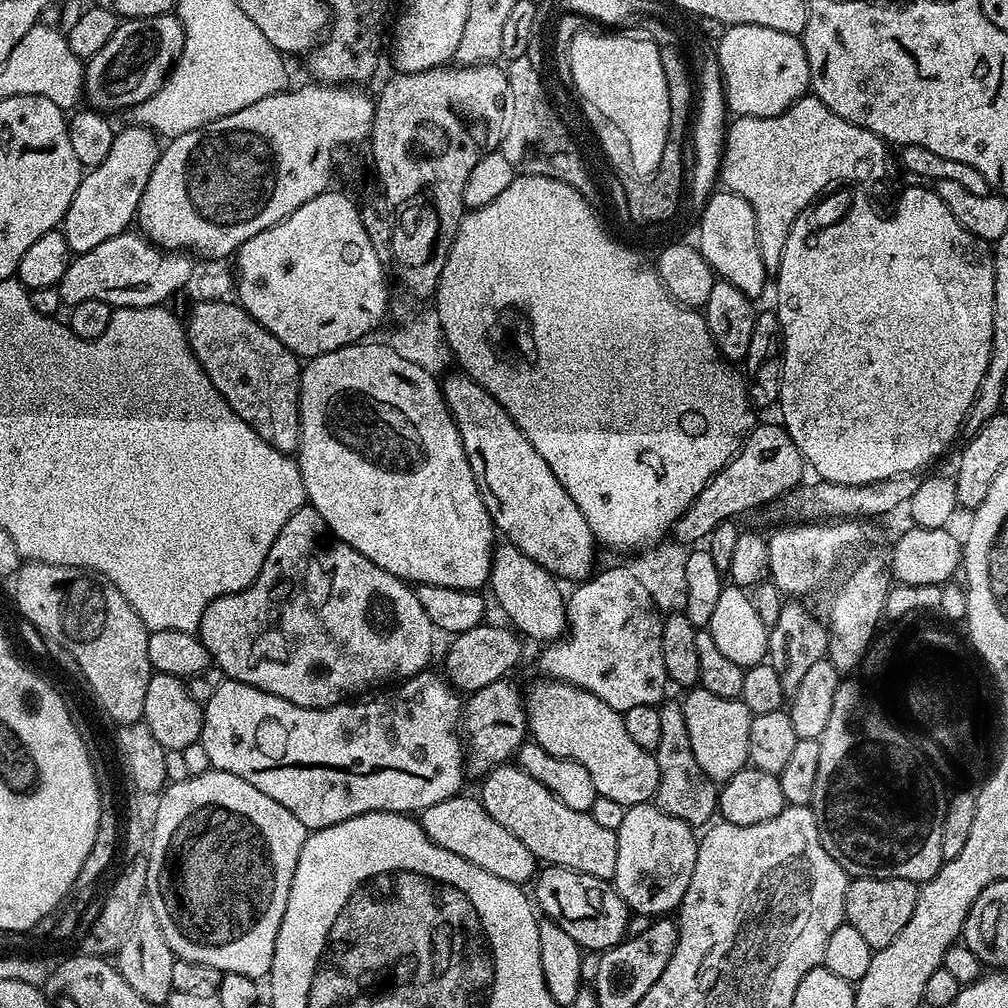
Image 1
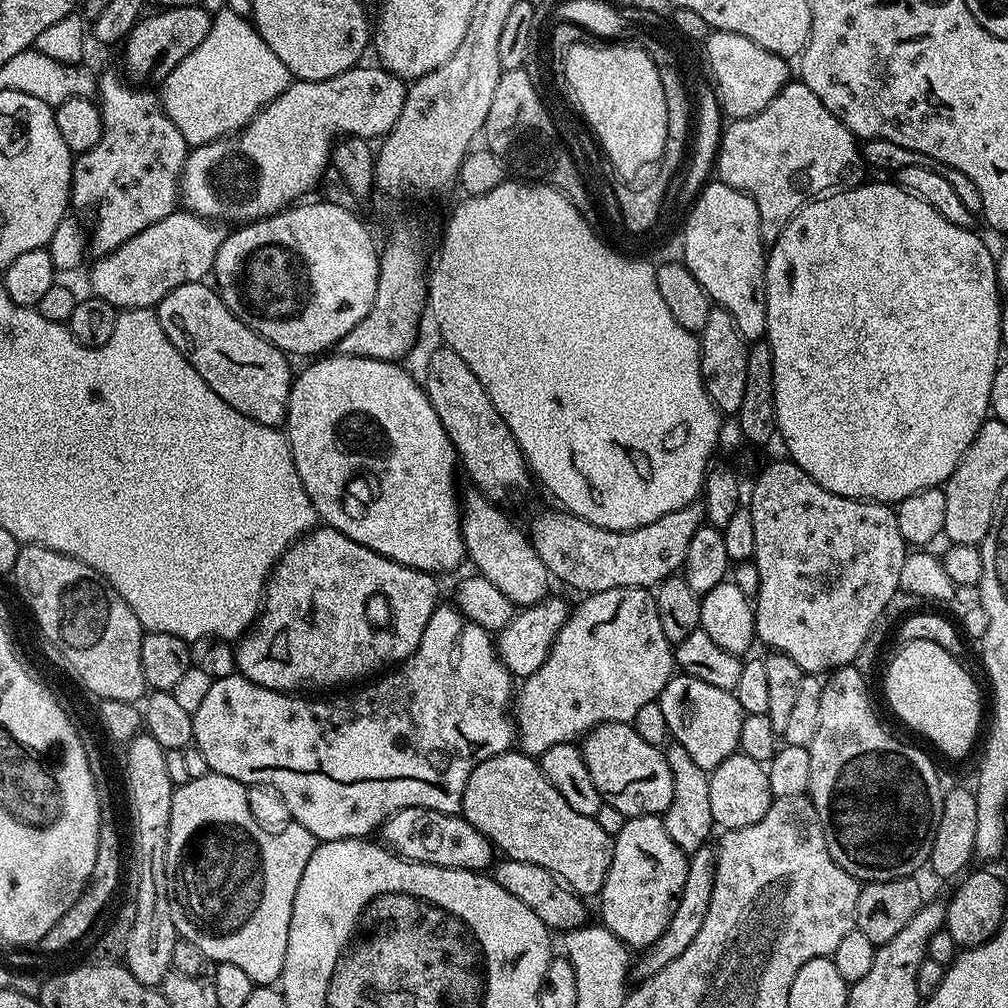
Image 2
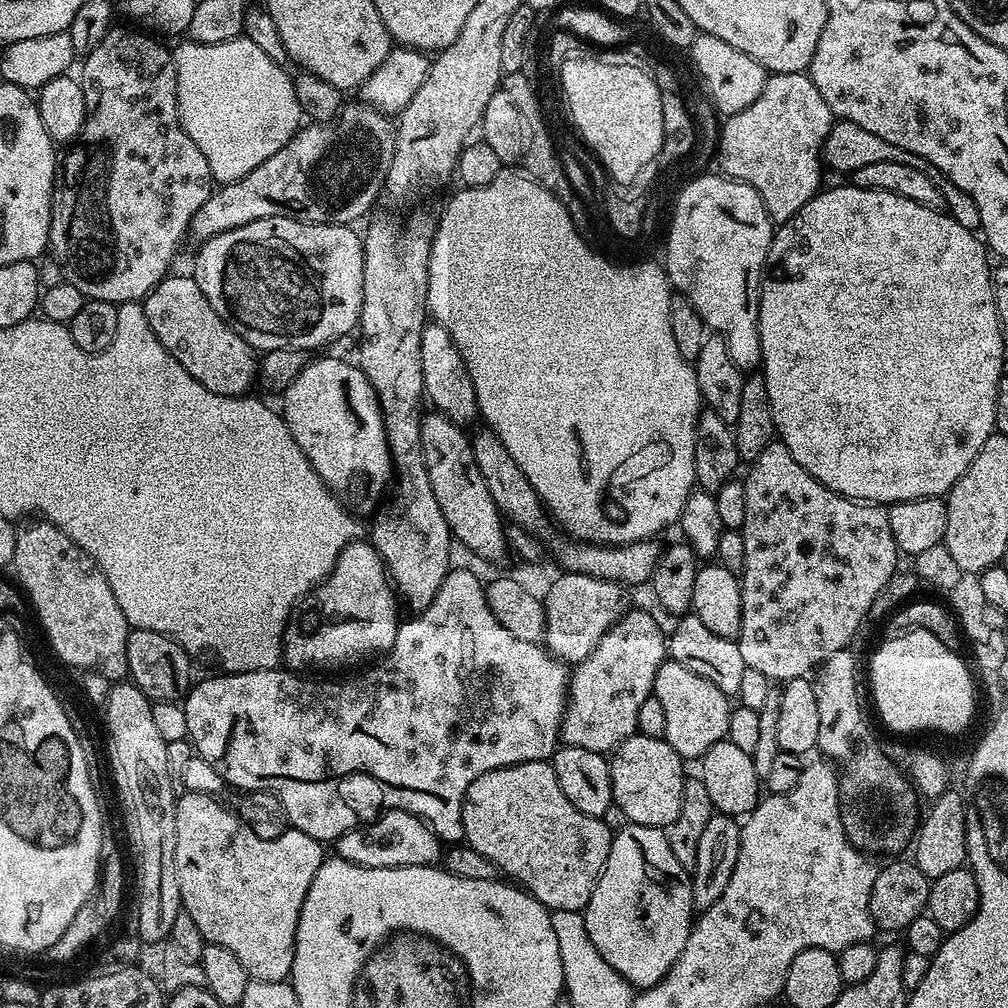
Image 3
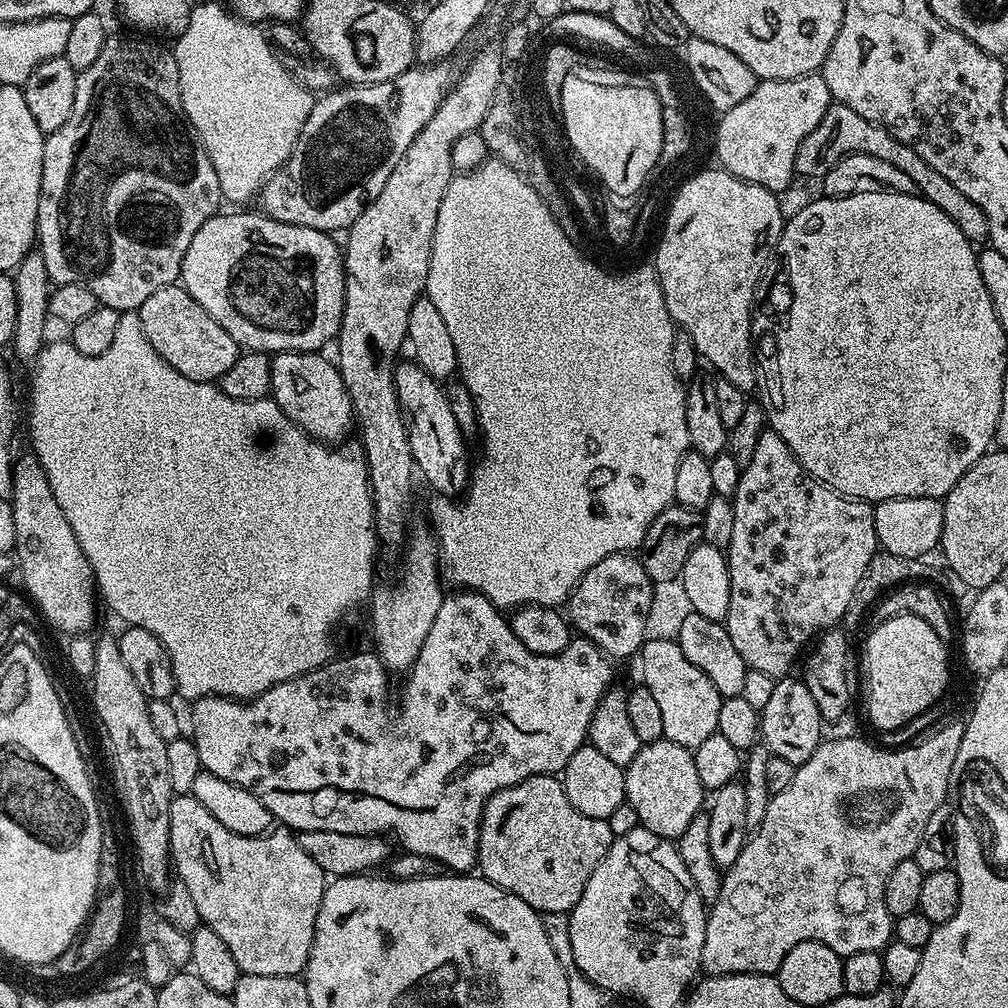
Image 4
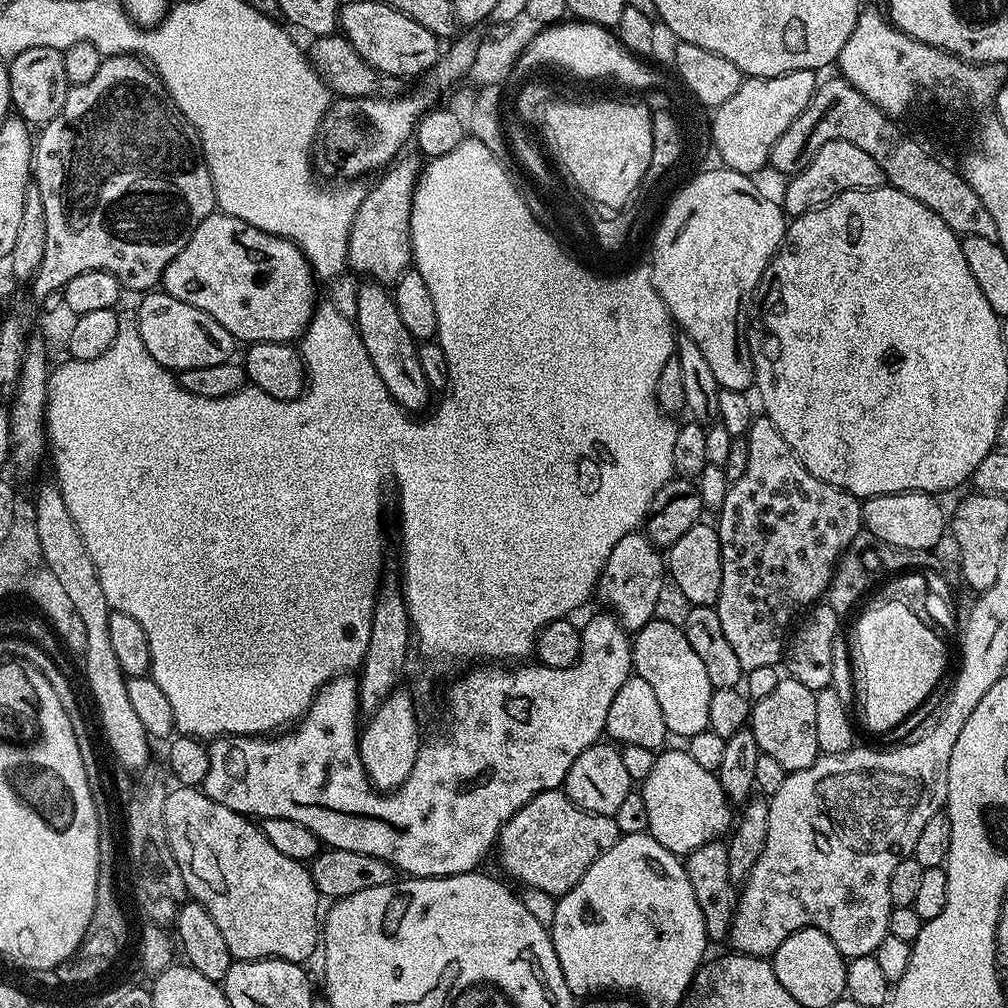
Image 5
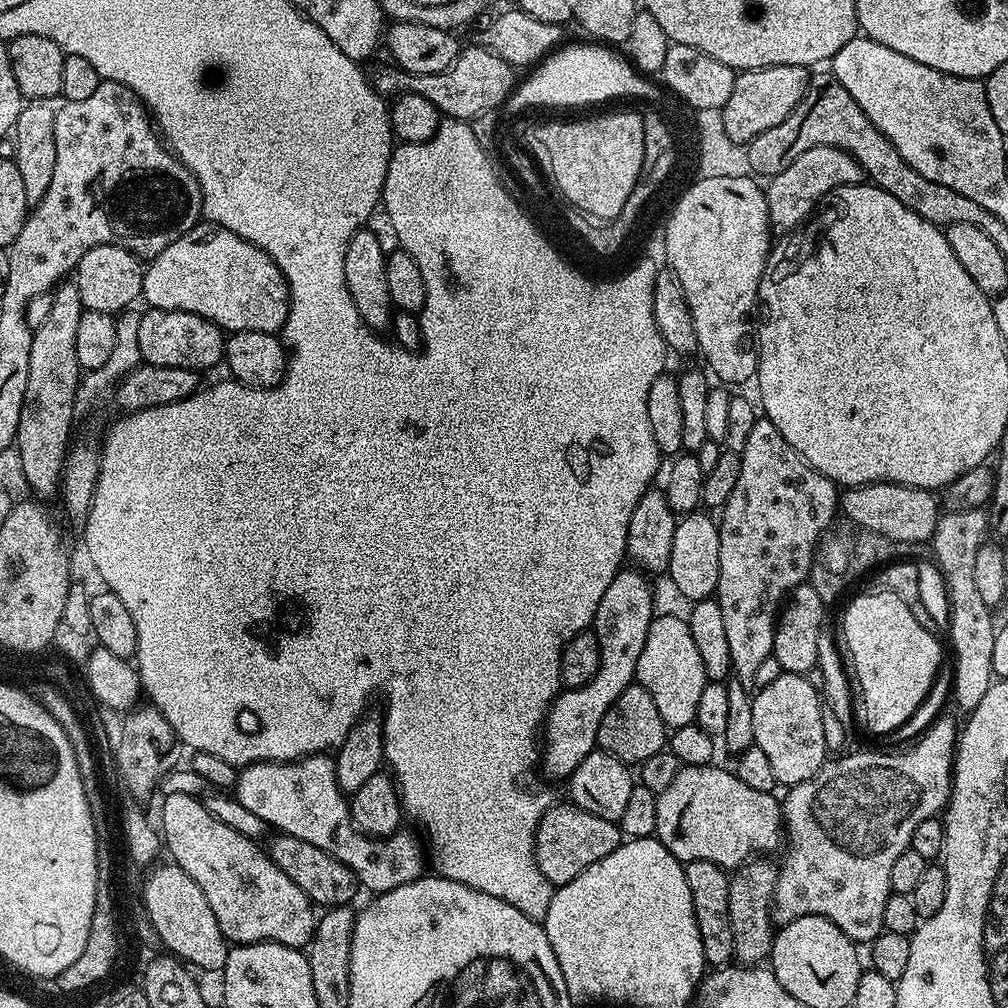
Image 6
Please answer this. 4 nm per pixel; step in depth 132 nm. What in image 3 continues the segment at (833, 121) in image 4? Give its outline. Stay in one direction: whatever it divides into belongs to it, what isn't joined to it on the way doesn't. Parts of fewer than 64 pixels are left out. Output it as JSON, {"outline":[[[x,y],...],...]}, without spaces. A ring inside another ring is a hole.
{"outline":[[[836,120],[833,123],[832,129],[824,139],[822,160],[827,167],[829,164],[834,171],[844,172],[844,174],[862,170],[862,166],[874,166],[874,162],[903,162],[906,166],[914,166],[914,170],[922,170],[922,174],[926,174],[930,178],[930,182],[934,182],[934,186],[938,186],[944,199],[944,208],[948,215],[954,218],[954,222],[958,222],[958,226],[966,226],[966,230],[971,232],[976,232],[980,227],[978,206],[974,206],[974,198],[970,198],[970,194],[966,194],[966,190],[954,186],[954,182],[950,182],[950,178],[946,178],[946,174],[942,174],[933,164],[926,162],[926,158],[922,158],[918,154],[910,154],[910,150],[902,150],[902,146],[893,146],[892,143],[878,138],[878,134],[870,134],[870,130],[865,130],[863,126],[857,126],[854,122]]]}

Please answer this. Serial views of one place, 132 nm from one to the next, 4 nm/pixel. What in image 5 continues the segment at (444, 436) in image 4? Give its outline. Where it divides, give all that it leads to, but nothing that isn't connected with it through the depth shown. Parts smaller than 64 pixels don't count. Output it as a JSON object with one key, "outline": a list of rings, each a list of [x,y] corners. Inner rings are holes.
{"outline":[[[364,282],[357,290],[354,323],[366,346],[366,354],[370,354],[370,362],[374,362],[374,370],[378,370],[382,382],[386,382],[388,393],[413,414],[427,409],[430,389],[426,374],[422,374],[422,365],[418,362],[418,342],[410,330],[406,330],[398,314],[398,306],[392,300],[392,292],[385,285]]]}

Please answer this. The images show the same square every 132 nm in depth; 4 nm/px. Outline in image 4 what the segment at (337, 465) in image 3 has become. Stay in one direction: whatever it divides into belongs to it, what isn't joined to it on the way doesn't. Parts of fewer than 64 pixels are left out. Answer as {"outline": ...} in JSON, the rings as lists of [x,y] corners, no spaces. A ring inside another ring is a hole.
{"outline":[[[278,352],[272,356],[271,395],[276,405],[308,436],[336,446],[354,428],[350,394],[344,388],[339,367],[316,352]]]}

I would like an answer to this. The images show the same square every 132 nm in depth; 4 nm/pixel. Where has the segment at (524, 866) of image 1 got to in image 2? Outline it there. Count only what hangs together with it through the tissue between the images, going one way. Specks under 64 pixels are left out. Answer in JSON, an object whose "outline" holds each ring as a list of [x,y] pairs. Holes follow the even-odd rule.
{"outline":[[[403,808],[384,821],[378,836],[397,856],[419,864],[465,868],[467,872],[479,873],[491,869],[494,864],[494,849],[486,834],[460,814],[429,808]]]}

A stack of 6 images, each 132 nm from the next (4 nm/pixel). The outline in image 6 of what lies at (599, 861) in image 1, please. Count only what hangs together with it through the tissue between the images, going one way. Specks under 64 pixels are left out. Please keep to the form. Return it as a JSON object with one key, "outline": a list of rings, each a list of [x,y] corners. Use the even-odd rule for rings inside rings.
{"outline":[[[571,802],[553,803],[544,811],[540,824],[536,828],[536,861],[538,870],[546,874],[546,878],[554,886],[574,882],[582,870],[594,866],[606,854],[610,854],[622,843],[622,833],[617,821],[598,818],[598,814],[590,814],[590,810],[582,810]]]}

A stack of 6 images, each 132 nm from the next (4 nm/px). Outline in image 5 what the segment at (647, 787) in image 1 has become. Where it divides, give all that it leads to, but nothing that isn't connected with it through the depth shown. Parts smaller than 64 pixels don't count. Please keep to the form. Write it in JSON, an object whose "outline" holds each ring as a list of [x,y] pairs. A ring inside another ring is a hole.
{"outline":[[[670,748],[657,755],[655,762],[652,763],[650,774],[646,774],[646,778],[639,785],[638,791],[646,802],[648,835],[656,839],[662,846],[666,846],[666,850],[684,858],[689,852],[696,850],[698,846],[721,839],[733,827],[734,812],[732,816],[732,811],[734,808],[728,795],[722,790],[717,773],[702,770],[702,766],[698,766],[698,762],[694,762],[694,758],[690,758],[690,754],[686,750],[680,749],[679,752],[676,748]]]}

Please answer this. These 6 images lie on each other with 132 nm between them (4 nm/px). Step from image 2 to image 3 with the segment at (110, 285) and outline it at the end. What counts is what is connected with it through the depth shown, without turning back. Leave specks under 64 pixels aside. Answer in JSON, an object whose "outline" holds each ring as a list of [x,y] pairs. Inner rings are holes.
{"outline":[[[350,102],[343,105],[342,111],[335,120],[328,123],[309,123],[301,127],[296,135],[291,136],[266,162],[262,162],[250,174],[232,184],[217,187],[202,210],[194,214],[191,235],[203,242],[238,226],[246,226],[258,218],[285,216],[311,224],[347,224],[355,225],[359,216],[364,216],[372,208],[376,195],[384,188],[384,179],[388,177],[388,167],[396,152],[396,129],[393,121],[385,113],[379,112],[370,104]]]}

